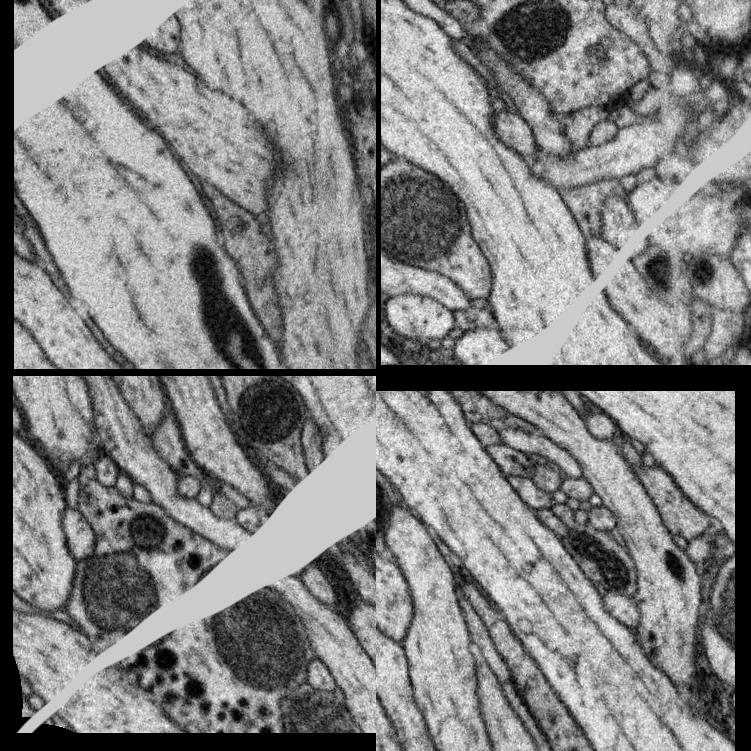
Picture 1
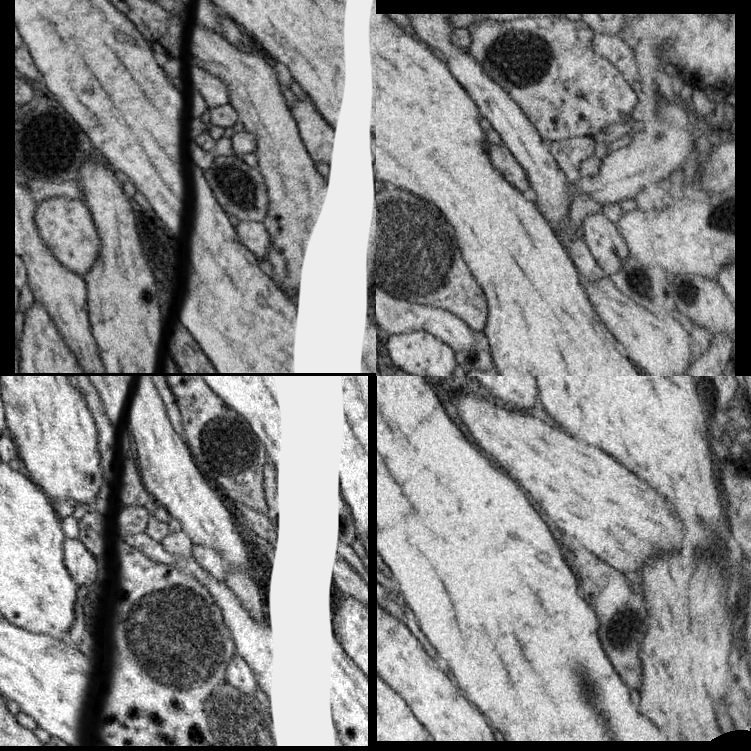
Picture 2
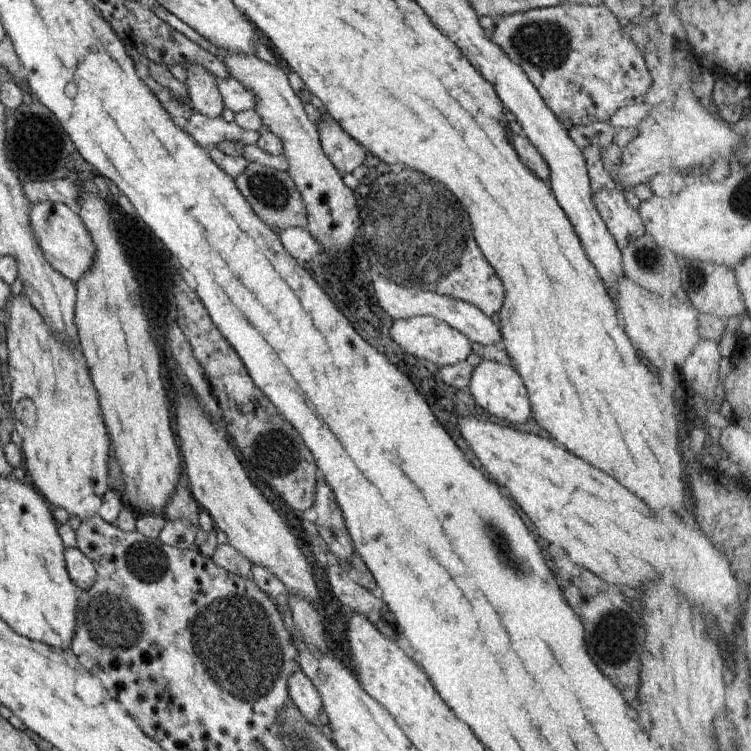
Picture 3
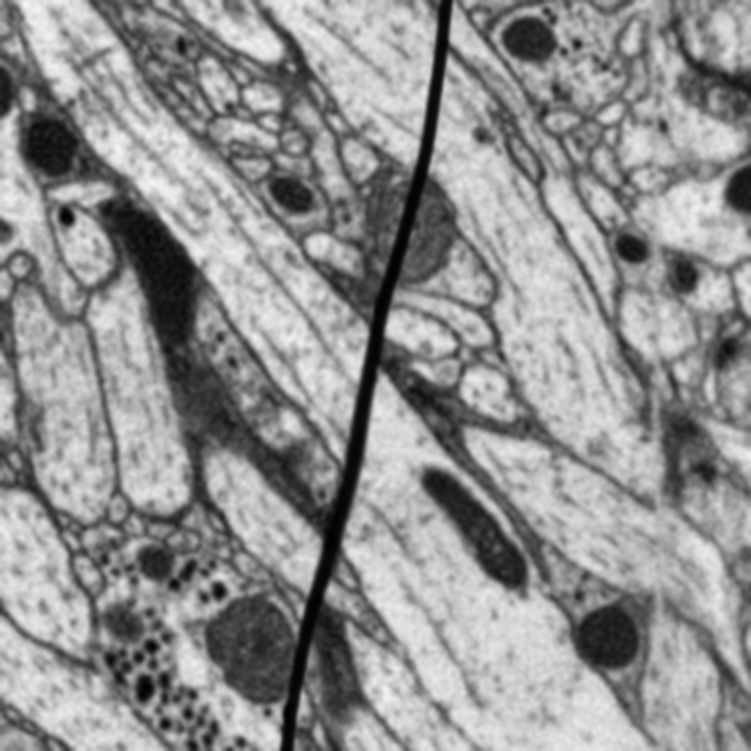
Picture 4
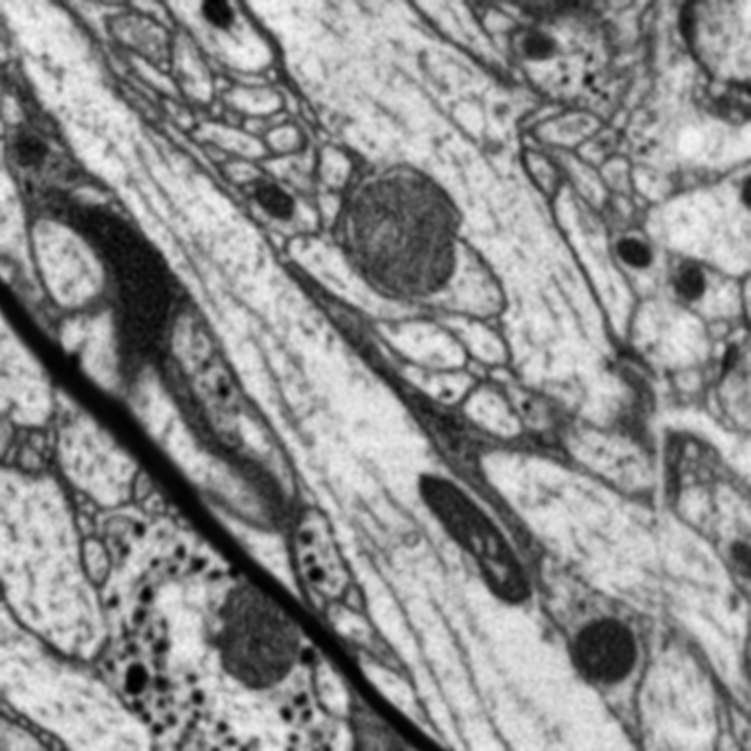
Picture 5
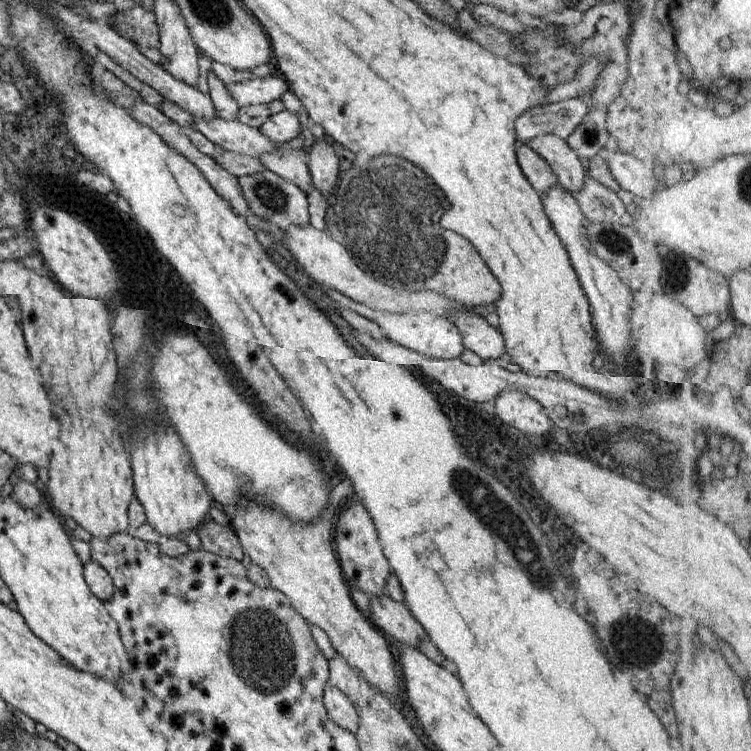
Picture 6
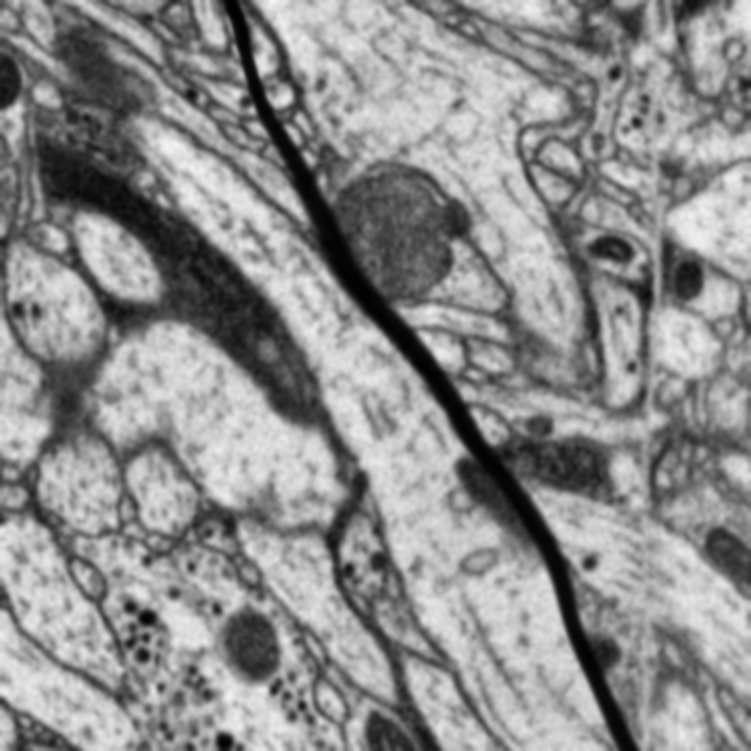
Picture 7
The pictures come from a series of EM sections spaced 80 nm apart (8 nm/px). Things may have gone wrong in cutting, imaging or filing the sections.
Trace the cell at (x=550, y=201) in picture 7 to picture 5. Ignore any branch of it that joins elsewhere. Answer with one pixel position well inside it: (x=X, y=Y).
(x=547, y=177)

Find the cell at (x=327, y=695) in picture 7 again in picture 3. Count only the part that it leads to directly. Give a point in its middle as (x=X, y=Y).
(x=303, y=694)

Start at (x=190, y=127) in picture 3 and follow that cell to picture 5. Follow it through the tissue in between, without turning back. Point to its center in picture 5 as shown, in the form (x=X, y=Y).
(x=250, y=148)

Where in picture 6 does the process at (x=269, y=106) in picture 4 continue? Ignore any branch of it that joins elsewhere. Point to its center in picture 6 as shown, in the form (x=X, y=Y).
(x=258, y=91)

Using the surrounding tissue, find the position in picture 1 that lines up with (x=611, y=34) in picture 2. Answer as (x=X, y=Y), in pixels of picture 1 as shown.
(x=628, y=1)

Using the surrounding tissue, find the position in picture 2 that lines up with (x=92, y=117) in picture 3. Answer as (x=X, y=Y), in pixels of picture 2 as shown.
(x=112, y=116)

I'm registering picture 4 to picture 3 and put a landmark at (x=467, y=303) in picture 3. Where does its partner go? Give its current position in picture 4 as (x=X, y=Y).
(x=452, y=300)

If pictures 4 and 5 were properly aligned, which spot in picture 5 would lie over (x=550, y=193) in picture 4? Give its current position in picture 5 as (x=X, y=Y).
(x=557, y=202)

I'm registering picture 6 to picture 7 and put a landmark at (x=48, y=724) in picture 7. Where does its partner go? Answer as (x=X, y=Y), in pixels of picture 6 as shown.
(x=61, y=729)

